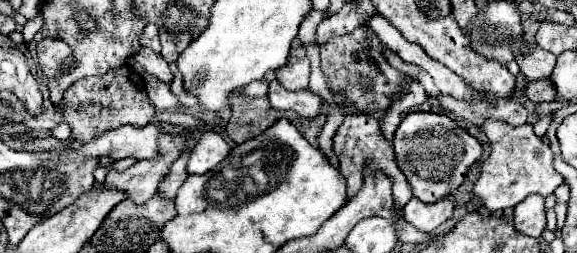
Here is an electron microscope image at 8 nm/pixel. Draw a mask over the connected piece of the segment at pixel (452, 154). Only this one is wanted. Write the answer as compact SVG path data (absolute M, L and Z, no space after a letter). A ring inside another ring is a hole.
M411 112L407 114L393 138L397 166L405 174L413 196L421 202L437 202L453 194L465 180L469 168L481 158L481 144L445 114Z

